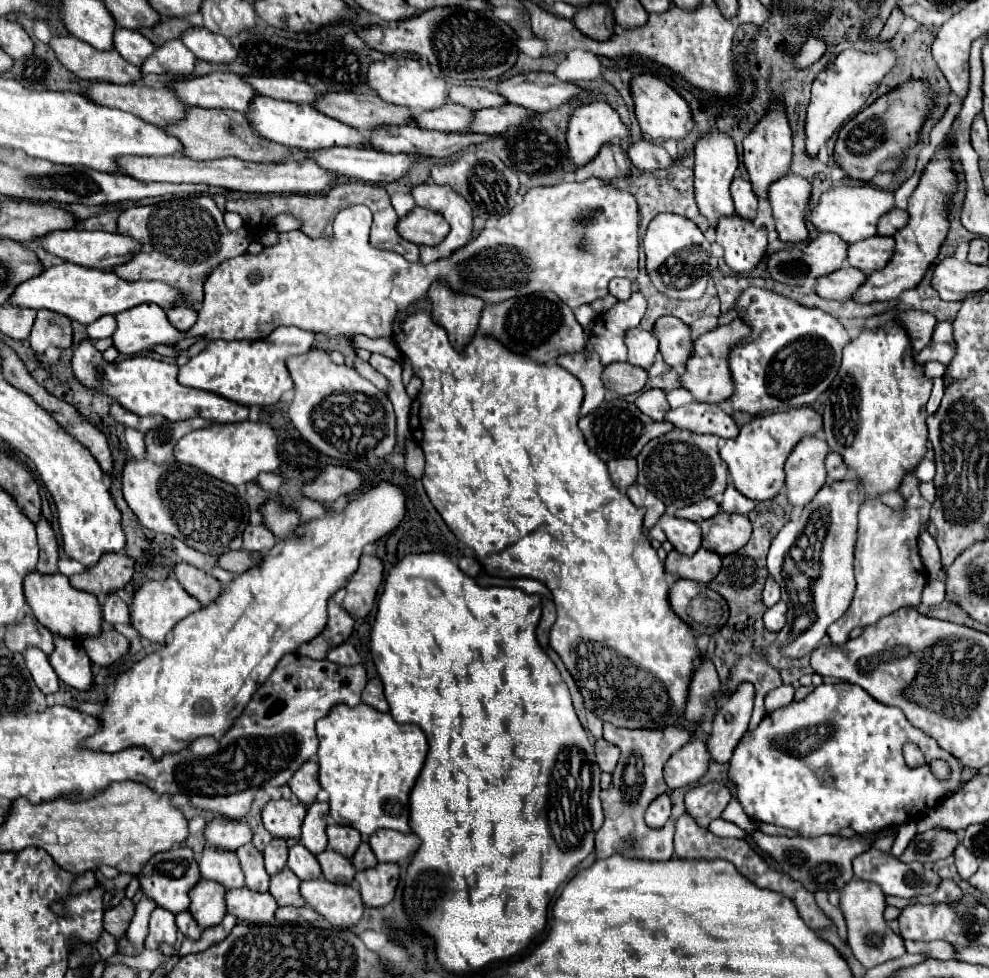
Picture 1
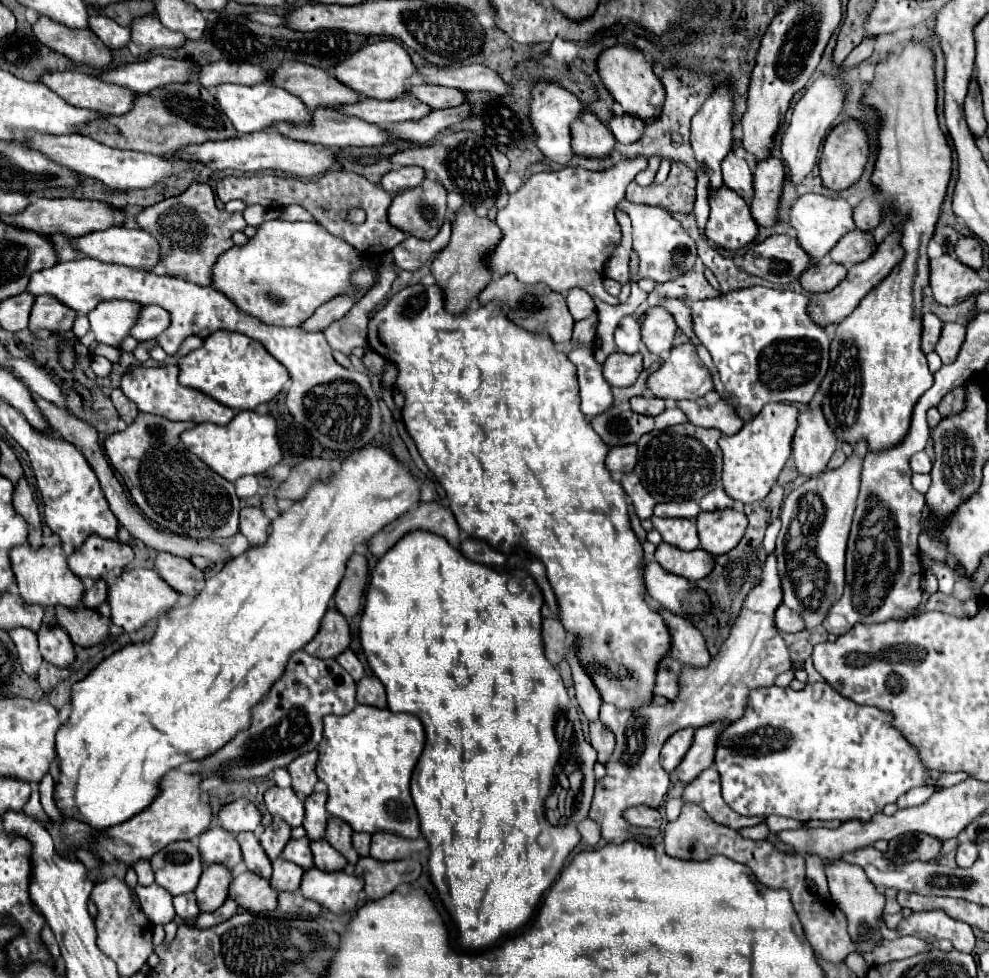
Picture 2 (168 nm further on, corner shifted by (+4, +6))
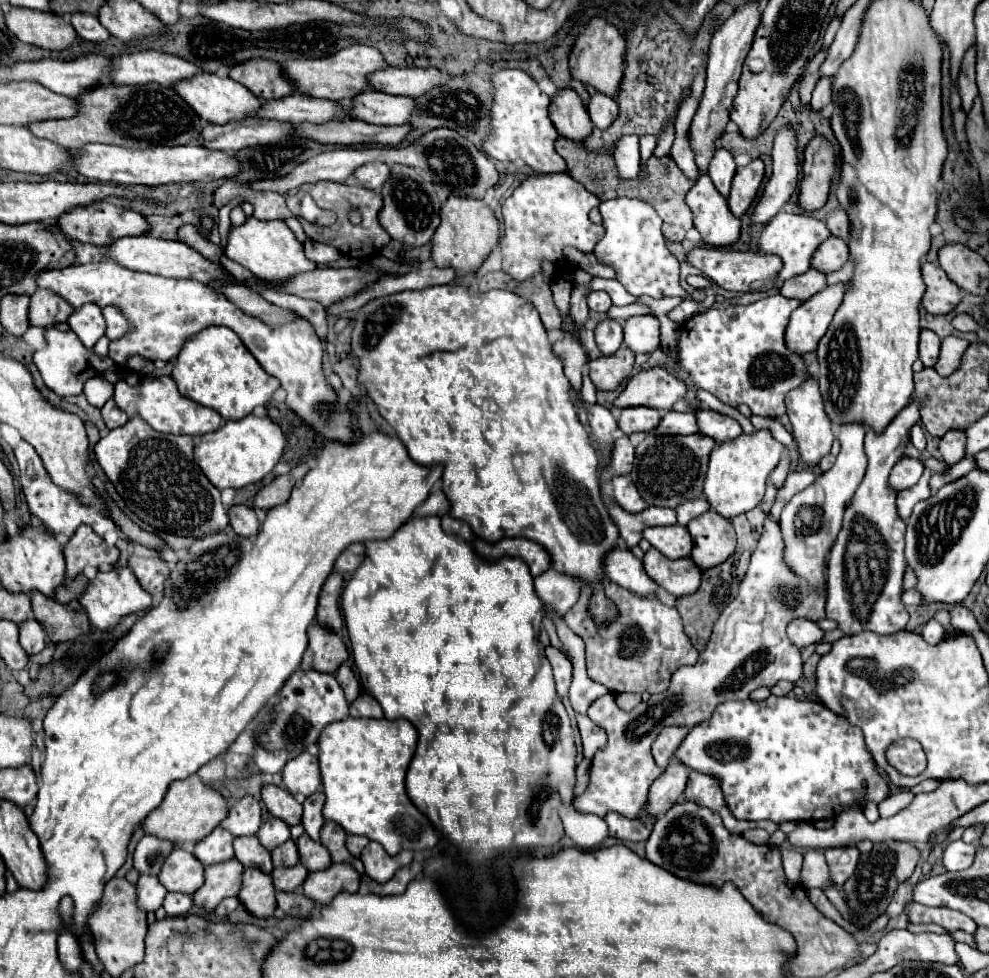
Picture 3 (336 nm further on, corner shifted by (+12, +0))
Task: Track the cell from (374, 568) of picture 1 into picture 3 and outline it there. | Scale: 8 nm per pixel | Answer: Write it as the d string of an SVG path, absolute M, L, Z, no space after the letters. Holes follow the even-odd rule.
M336 571L326 579L322 593L320 593L320 603L318 603L318 623L332 629L332 631L340 631L344 625L342 619L342 609L340 609L340 595L342 595L342 587L344 587L344 579L342 575L338 575Z

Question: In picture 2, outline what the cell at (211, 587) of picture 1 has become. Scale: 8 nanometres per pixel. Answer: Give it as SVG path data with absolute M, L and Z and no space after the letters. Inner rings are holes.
M158 553L154 559L154 569L180 595L196 595L204 581L204 573L200 569L196 569L188 559L172 553Z

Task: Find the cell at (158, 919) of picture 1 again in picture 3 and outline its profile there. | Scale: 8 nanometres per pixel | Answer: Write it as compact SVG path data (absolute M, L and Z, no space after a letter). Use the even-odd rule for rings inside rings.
M142 875L136 883L136 903L142 911L150 913L150 911L156 911L162 907L162 901L166 897L166 889L160 885L160 881L156 877L150 877L150 875Z

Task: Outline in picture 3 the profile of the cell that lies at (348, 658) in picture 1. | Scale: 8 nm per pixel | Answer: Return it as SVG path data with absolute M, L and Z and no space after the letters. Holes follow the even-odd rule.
M342 663L342 665L338 667L338 671L334 673L334 677L336 677L336 681L342 685L342 689L344 689L344 693L346 693L346 699L352 703L352 701L358 697L358 693L360 693L360 683L358 683L356 675L352 673L352 669L350 669L346 663Z

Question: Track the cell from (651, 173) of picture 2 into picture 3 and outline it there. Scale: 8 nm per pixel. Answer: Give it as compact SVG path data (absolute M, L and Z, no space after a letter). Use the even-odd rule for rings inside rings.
M648 135L648 137L640 137L640 155L642 155L642 167L646 165L646 161L648 161L648 157L652 155L654 147L656 147L656 139L652 139L650 135Z

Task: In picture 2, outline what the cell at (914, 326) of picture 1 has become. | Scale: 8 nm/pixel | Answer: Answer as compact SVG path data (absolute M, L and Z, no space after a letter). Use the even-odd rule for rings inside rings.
M930 311L924 313L924 331L922 331L922 351L924 353L934 351L936 341L940 339L940 333L942 333L942 325L944 323L934 313L930 313Z

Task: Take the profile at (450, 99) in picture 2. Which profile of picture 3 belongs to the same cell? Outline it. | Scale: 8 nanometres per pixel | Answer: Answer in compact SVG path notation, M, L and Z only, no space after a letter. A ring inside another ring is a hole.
M372 89L352 99L348 107L352 107L356 119L362 119L366 123L376 123L376 125L408 123L412 113L416 111L416 103L412 97L388 95Z

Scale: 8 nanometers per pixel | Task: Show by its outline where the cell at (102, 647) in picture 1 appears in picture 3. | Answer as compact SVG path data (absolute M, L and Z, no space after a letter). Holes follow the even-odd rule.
M38 591L30 597L34 619L44 627L52 643L74 641L90 633L90 623L84 617L84 611L78 611L74 605L62 605L56 599L48 599Z

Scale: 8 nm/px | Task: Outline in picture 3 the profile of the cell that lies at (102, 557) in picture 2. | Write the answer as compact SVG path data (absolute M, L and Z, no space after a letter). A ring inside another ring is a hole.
M82 525L76 529L72 539L64 545L64 557L66 557L66 577L74 579L88 565L96 569L114 565L120 553L116 547L110 549L106 541L92 531L92 527Z

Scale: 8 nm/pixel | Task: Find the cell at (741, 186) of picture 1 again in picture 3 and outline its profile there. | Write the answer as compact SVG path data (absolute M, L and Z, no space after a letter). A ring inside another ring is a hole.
M718 149L716 155L714 155L714 159L710 161L708 175L714 181L714 185L720 191L720 195L724 195L724 197L730 195L730 187L732 187L734 173L736 173L736 163L734 163L730 151Z

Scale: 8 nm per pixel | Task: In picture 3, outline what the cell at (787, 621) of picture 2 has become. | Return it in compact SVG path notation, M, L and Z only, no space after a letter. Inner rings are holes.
M792 619L786 627L786 635L788 635L792 645L806 647L806 645L812 645L812 643L820 643L824 631L814 621Z

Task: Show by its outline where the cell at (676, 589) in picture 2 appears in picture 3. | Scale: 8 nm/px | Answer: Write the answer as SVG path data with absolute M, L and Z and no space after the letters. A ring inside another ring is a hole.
M616 547L606 555L604 561L606 577L610 581L616 581L620 587L632 591L638 597L656 597L658 585L646 575L642 561L632 555L632 551L624 551Z

